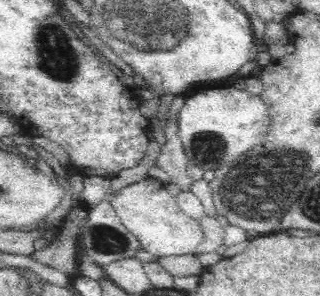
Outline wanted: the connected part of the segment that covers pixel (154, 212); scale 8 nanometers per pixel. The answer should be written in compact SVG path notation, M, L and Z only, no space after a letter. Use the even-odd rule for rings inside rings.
M146 176L139 182L121 188L109 196L122 224L140 239L141 248L156 257L194 253L203 237L198 219L188 216L179 207L177 195L169 193L166 184Z

